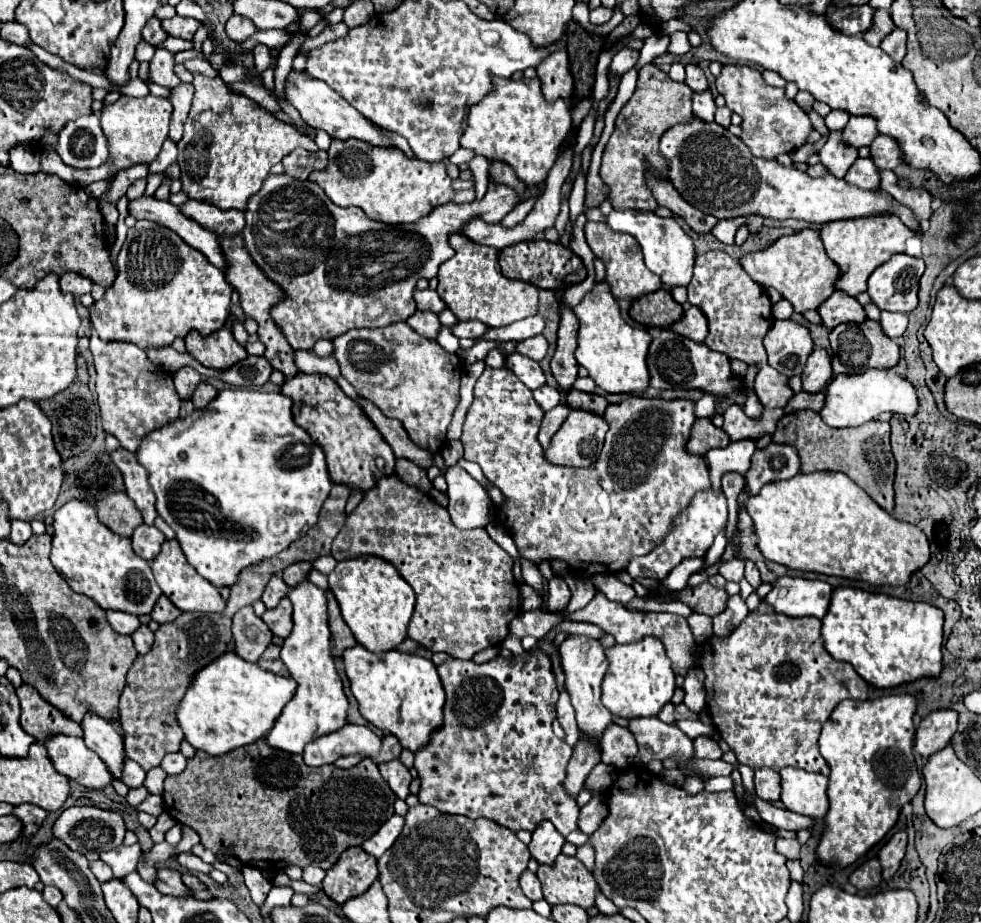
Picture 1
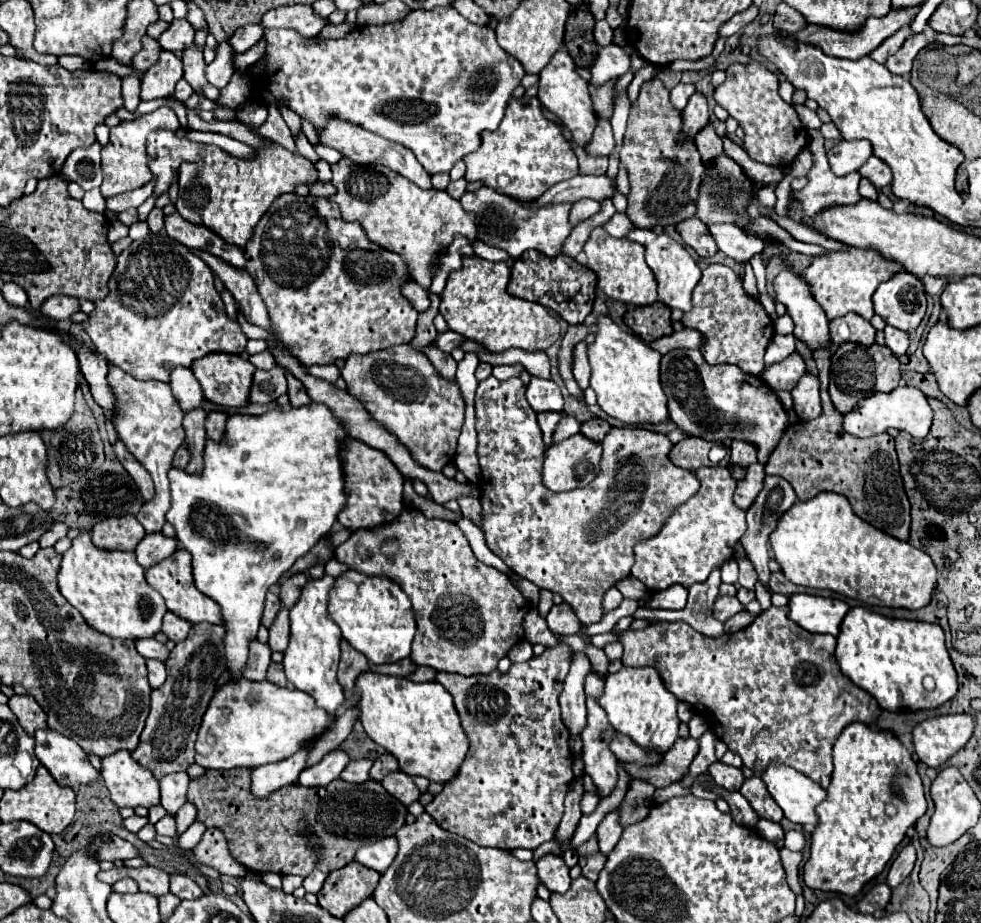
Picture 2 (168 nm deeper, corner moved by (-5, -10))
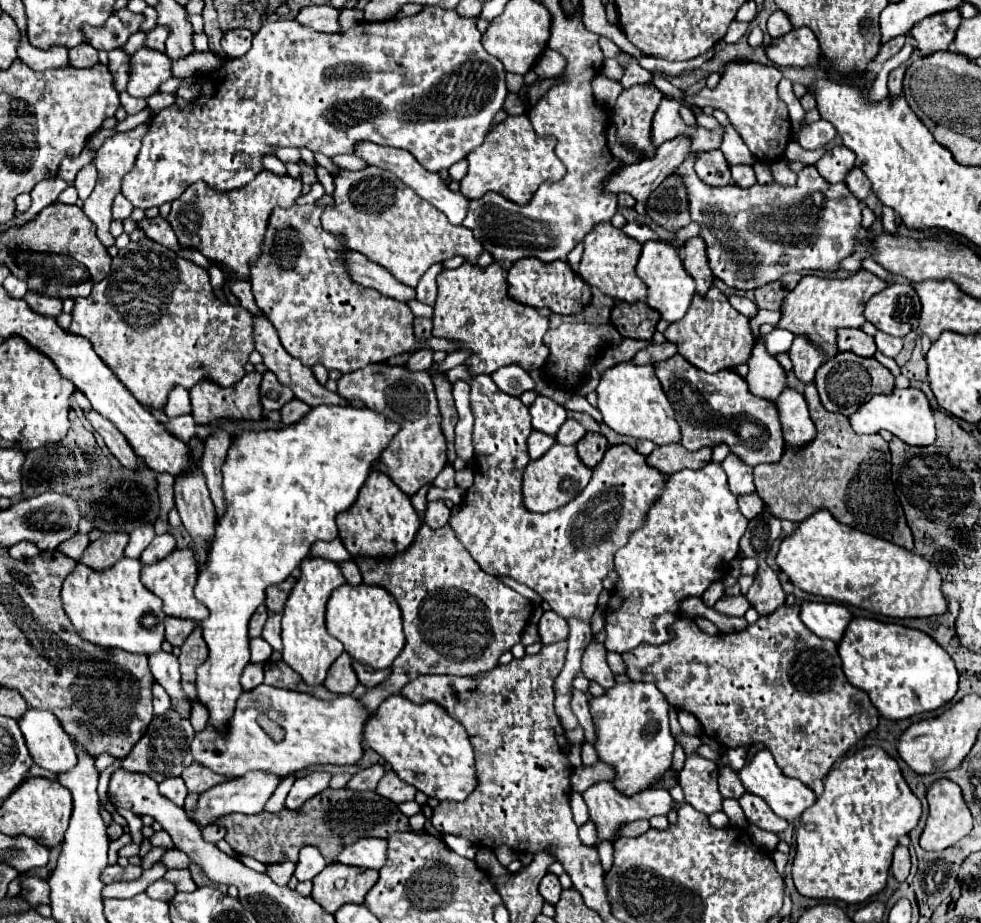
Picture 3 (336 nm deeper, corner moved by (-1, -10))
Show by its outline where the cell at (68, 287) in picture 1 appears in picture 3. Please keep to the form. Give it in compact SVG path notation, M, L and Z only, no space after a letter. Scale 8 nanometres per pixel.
M27 291L25 297L27 305L41 315L49 315L49 317L57 317L61 313L61 301L55 297L47 297L47 295L39 295L35 291Z

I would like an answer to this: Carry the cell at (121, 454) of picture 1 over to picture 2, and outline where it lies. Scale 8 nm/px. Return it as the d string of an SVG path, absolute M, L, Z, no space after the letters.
M117 441L117 445L115 445L115 455L121 461L121 465L125 467L125 471L133 477L143 501L145 503L151 501L155 495L155 487L153 487L151 475L145 471L145 467L141 467L141 463L137 463L137 459L133 459L133 455L125 449L125 445L121 441Z

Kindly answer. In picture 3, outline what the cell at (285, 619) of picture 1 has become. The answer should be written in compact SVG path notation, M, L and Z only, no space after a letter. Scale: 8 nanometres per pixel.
M269 613L267 623L265 623L265 627L263 627L263 633L261 633L261 637L263 637L275 651L281 651L281 649L283 649L279 623L281 623L281 615L279 615L279 613Z

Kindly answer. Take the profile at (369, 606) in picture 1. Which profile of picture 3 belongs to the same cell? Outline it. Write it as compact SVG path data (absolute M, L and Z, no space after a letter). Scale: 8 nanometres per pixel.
M341 585L331 593L331 599L327 603L327 615L325 615L325 623L327 623L327 631L329 635L337 637L343 645L345 651L357 659L363 665L371 665L373 669L387 669L391 667L391 663L395 661L395 657L403 651L405 645L405 635L403 635L403 619L397 607L397 601L393 599L393 595L381 591L381 587L369 587L369 585Z

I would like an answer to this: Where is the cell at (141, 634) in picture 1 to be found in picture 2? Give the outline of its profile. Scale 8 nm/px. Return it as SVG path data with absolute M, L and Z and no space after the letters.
M149 659L147 661L147 669L149 669L149 685L151 687L159 687L167 677L165 665L159 659Z

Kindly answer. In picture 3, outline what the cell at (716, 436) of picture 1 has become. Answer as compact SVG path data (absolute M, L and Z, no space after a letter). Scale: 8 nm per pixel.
M661 445L655 447L653 453L647 457L647 463L661 471L663 475L673 475L681 469L703 469L705 463L711 461L711 449L701 449L701 451L685 451L683 445Z

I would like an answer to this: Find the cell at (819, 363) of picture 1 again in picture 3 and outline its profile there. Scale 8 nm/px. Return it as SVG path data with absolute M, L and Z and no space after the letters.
M785 389L775 401L779 411L779 421L783 427L783 439L787 449L803 449L815 439L815 425L809 419L805 397L793 389Z

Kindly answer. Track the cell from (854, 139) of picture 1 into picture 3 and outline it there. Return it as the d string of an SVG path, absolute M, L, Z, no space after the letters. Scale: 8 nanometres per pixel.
M833 147L815 163L815 167L825 181L839 183L853 169L853 163L855 155L847 147Z

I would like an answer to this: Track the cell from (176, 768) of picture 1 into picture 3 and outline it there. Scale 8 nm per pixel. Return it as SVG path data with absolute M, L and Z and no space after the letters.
M169 777L169 779L165 779L159 785L159 791L161 791L163 797L167 797L175 805L183 807L183 801L185 801L185 795L187 795L187 787L185 787L185 783L183 783L181 777Z

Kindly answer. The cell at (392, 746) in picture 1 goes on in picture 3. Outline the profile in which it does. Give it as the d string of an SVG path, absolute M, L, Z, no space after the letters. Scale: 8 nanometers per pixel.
M373 765L373 767L363 769L357 775L353 775L345 787L351 791L375 791L375 787L383 775L385 775L385 769L381 765Z

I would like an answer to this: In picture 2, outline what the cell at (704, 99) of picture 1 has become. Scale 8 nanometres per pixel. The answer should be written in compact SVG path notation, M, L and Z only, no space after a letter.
M707 123L695 135L695 143L697 143L697 151L701 153L703 163L709 163L709 161L713 161L713 157L723 153L723 143L721 143L721 137L715 133L713 123Z

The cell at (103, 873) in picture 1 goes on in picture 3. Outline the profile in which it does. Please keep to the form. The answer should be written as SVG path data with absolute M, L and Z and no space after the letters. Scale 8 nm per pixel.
M107 865L101 873L101 881L103 883L113 883L113 881L131 881L131 879L137 879L139 875L143 873L142 867L133 867L133 865L127 865L127 867L121 867L121 865Z

